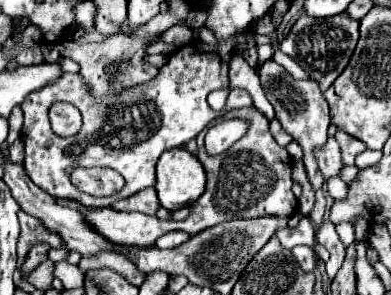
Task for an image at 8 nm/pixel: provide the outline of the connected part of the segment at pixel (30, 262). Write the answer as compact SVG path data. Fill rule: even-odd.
M35 243L35 245L29 249L25 261L21 263L21 277L27 277L31 271L35 271L35 269L47 259L47 251L49 251L49 249L51 249L51 247L49 247L47 243Z

